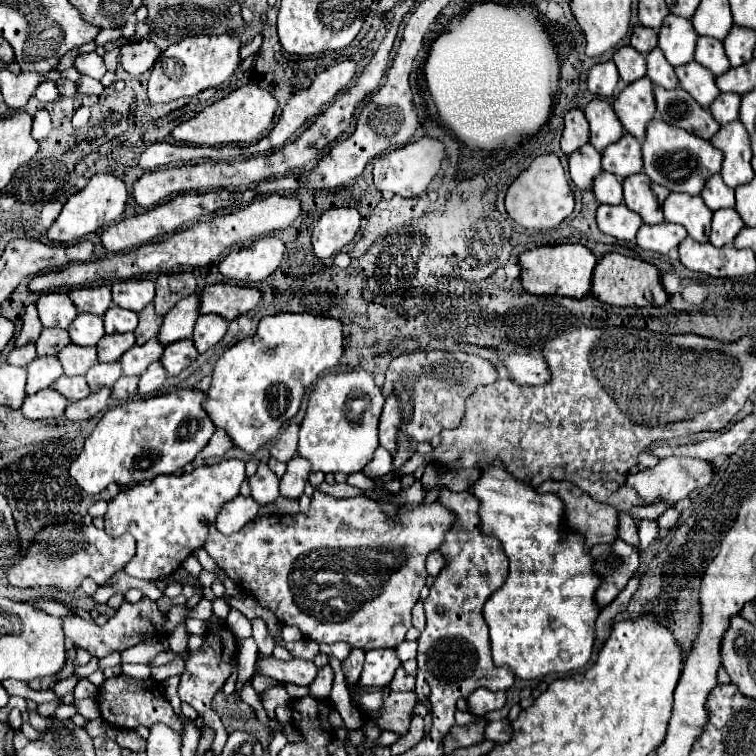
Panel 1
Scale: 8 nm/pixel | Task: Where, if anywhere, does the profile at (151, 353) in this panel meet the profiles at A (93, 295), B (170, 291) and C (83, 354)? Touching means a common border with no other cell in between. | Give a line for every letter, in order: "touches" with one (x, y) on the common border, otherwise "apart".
A: apart
B: apart
C: apart

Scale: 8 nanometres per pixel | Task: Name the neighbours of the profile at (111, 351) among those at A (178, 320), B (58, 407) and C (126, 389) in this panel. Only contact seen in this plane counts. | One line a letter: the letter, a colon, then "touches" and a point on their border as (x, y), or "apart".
A: apart
B: apart
C: apart

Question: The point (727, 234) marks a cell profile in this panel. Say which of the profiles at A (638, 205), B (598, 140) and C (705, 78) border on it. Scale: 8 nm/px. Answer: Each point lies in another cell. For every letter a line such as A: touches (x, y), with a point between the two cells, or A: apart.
A: apart
B: apart
C: apart

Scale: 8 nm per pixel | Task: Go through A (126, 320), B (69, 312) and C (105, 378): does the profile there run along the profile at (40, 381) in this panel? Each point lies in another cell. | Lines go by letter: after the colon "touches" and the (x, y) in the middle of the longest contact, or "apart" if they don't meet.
A: apart
B: apart
C: apart

